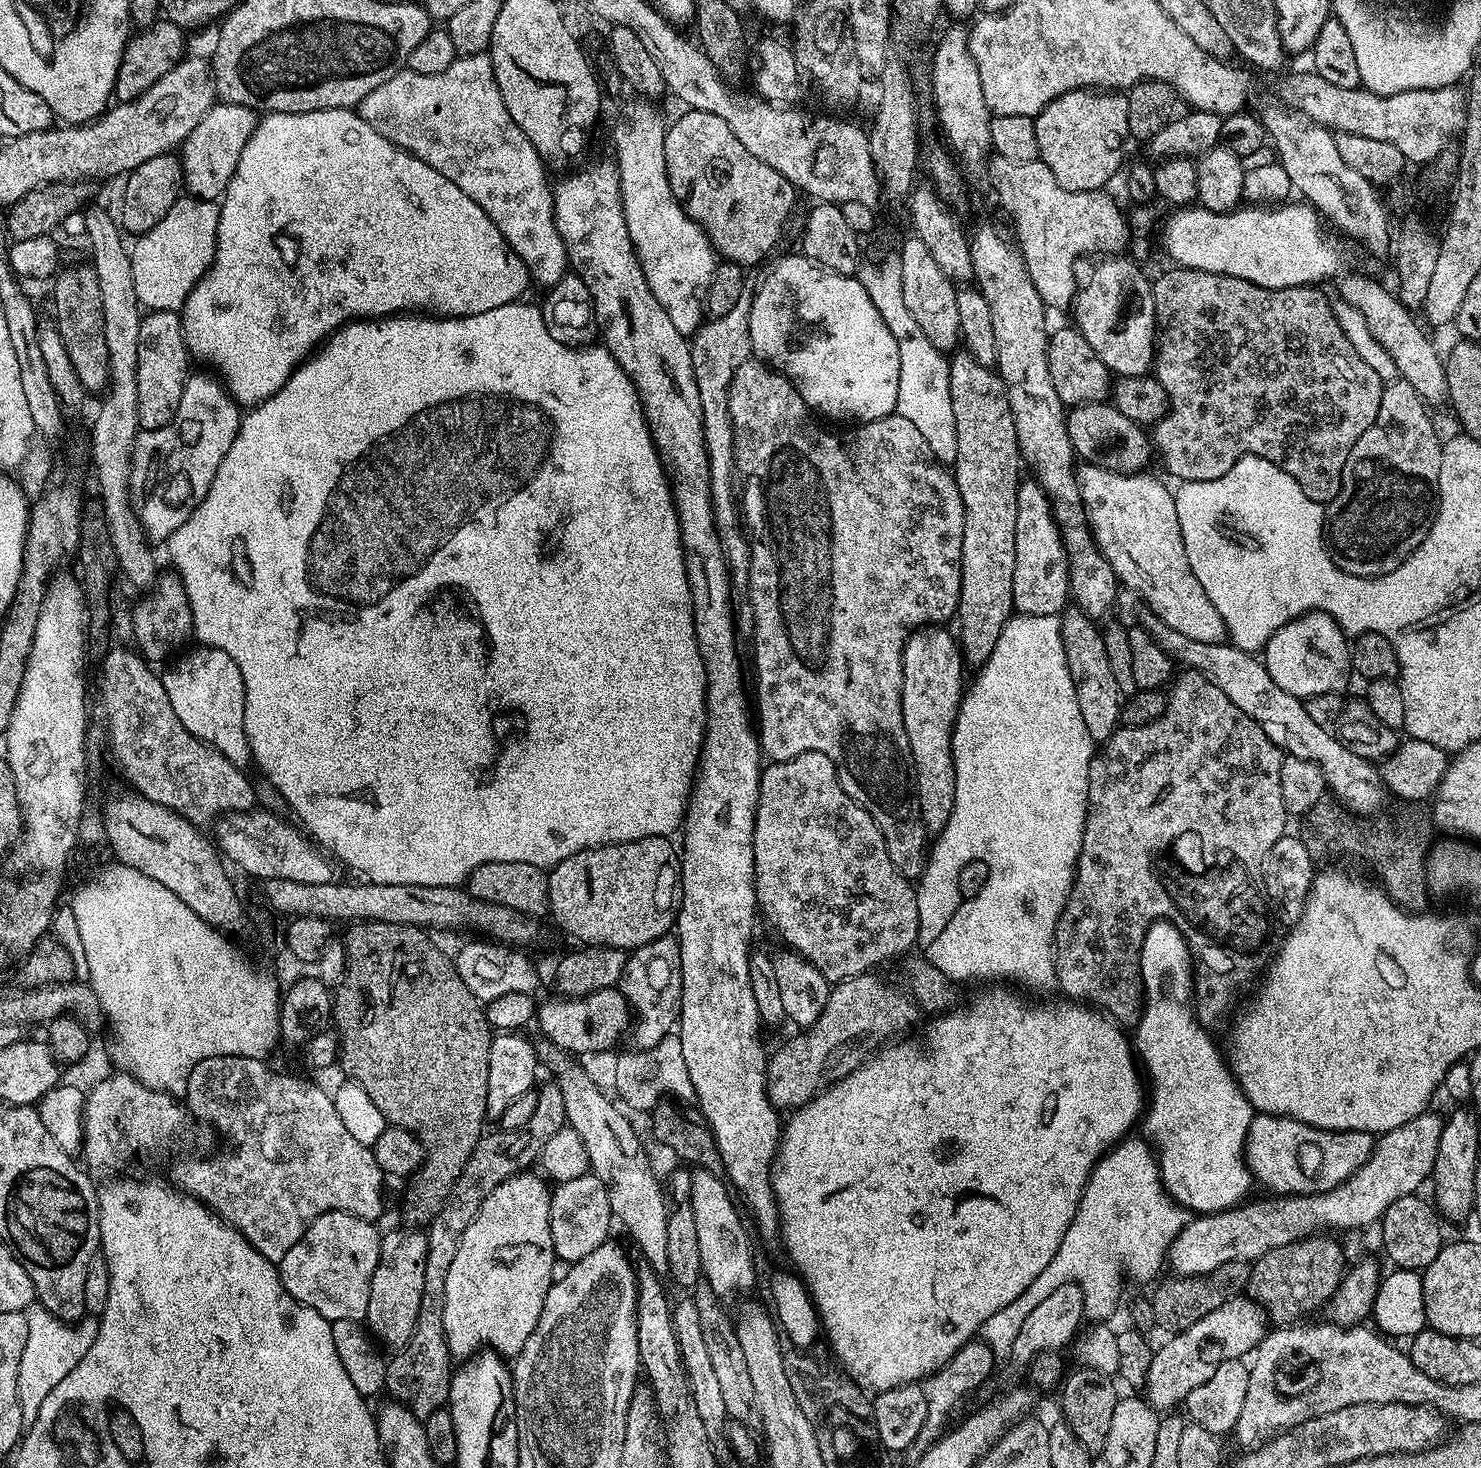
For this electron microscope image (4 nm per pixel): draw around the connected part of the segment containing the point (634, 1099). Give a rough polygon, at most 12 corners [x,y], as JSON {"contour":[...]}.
{"contour":[[679,1035],[619,1056],[614,1084],[649,1113],[694,1098]]}

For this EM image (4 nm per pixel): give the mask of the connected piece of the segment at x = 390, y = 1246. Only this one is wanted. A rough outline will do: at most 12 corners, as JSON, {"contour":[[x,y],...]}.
{"contour":[[381,1237],[365,1321],[399,1352],[415,1334],[428,1237]]}

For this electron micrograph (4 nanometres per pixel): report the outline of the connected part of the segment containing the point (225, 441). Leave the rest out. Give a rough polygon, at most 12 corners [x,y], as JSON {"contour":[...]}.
{"contour":[[192,374],[172,422],[141,431],[132,509],[167,541],[206,498],[242,408]]}

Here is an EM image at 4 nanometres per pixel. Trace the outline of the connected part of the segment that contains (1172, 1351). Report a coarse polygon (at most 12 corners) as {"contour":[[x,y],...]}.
{"contour":[[1241,1294],[1153,1351],[1143,1395],[1183,1405],[1255,1353],[1267,1312]]}

